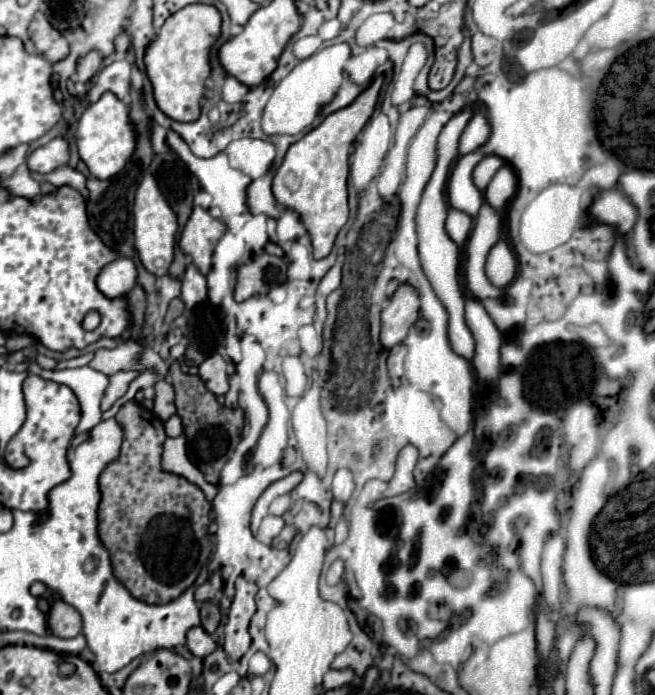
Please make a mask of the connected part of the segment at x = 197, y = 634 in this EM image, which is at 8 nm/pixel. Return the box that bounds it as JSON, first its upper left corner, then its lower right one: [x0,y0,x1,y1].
[186,626,216,658]

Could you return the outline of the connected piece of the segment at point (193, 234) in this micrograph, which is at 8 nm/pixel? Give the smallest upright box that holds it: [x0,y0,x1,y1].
[180,206,226,274]

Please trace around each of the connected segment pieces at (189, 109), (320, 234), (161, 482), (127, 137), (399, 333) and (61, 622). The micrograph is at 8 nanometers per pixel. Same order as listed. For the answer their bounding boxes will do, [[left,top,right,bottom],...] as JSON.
[[144,4,220,122],[274,76,382,260],[98,402,212,604],[76,92,134,180],[380,284,420,350],[48,600,82,638]]

